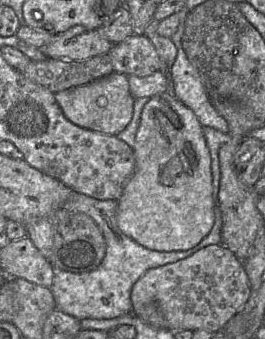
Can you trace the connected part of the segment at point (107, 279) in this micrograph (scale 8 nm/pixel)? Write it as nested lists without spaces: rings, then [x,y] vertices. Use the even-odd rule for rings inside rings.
[[[203,126],[202,130],[211,156],[213,199],[215,203],[215,222],[209,234],[197,246],[189,250],[171,252],[151,250],[140,245],[120,230],[117,224],[117,200],[99,200],[72,190],[61,208],[84,213],[95,221],[106,241],[106,255],[98,268],[87,273],[55,271],[50,290],[57,310],[79,321],[84,319],[114,319],[130,314],[132,313],[131,289],[147,270],[187,258],[208,245],[221,244],[222,214],[217,201],[221,178],[218,152],[223,144],[231,140],[231,135],[208,126]]]

